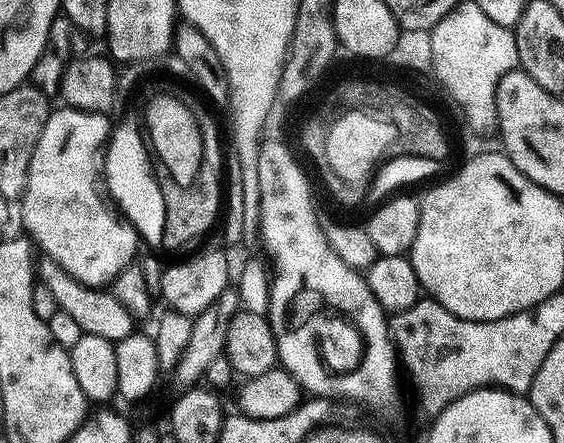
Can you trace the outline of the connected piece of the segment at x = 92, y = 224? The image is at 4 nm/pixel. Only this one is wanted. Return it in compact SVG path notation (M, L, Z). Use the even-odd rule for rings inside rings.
M60 108L47 116L45 127L33 147L27 186L21 198L23 225L27 228L25 233L42 252L43 249L47 252L46 256L50 260L69 271L73 279L86 285L107 287L124 267L136 260L135 252L141 249L141 238L131 222L116 212L112 202L105 196L105 150L113 125L106 121L108 118L102 113Z

